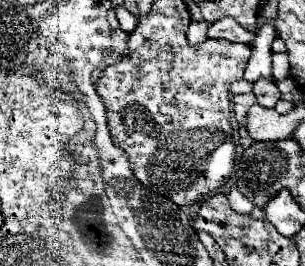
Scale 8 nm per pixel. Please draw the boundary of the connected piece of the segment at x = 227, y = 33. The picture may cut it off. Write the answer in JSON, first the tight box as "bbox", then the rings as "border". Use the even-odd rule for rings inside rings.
{"bbox":[208,18,256,44],"border":[[[222,18],[214,24],[210,24],[208,28],[208,38],[214,38],[214,40],[228,40],[228,42],[242,42],[242,44],[248,44],[252,42],[256,36],[256,32],[248,32],[244,30],[234,18]]]}

